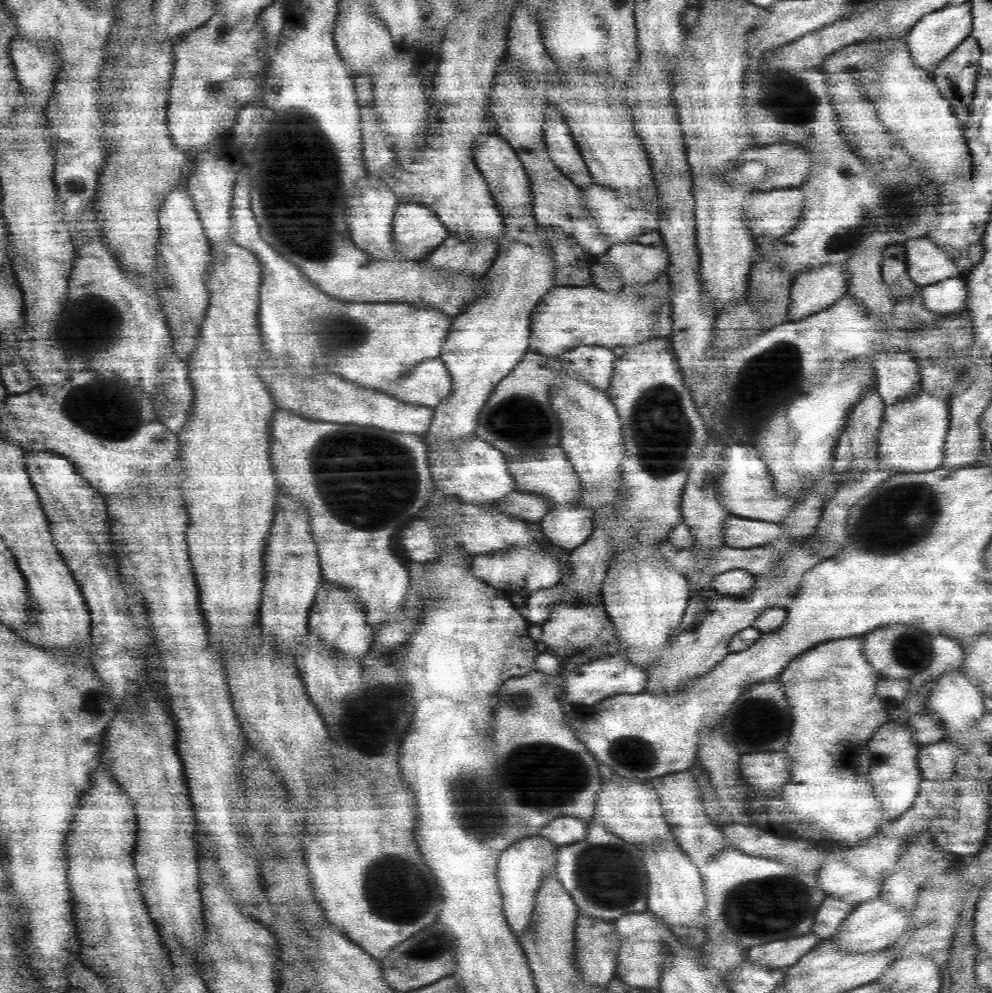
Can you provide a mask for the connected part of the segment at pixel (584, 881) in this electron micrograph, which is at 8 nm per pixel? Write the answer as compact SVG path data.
M588 828L582 842L559 847L555 874L563 888L576 900L577 910L580 914L604 914L604 912L618 912L618 916L624 916L634 910L644 910L644 900L648 898L649 882L647 872L637 845L620 840L618 836L606 832L604 828Z

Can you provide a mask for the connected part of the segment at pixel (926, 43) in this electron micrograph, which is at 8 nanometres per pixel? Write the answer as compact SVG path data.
M969 2L949 4L925 14L910 29L906 37L912 60L916 66L926 70L936 70L936 66L957 47L973 29L973 12Z

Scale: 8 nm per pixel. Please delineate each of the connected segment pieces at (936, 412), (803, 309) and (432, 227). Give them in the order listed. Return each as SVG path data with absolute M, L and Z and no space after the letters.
M922 392L896 404L885 405L884 420L879 428L877 446L873 455L882 469L892 473L916 472L925 473L942 468L945 438L949 429L949 403Z
M844 263L810 269L793 279L788 318L800 320L832 306L846 292Z
M400 204L392 217L392 245L402 260L418 263L448 238L446 226L420 204Z

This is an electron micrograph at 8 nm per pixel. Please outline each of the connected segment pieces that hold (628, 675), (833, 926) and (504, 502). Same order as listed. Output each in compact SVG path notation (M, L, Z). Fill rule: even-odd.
M596 660L590 664L582 664L578 668L574 668L570 674L562 676L565 680L564 693L568 702L576 702L576 706L594 706L607 697L617 694L634 694L645 692L647 683L649 682L648 669L643 666L630 666L622 660Z
M826 898L818 907L812 919L810 932L818 935L822 940L830 939L838 932L844 919L855 909L854 904L844 902L841 898Z
M580 480L580 486L578 486L578 496L576 496L576 502L574 504L556 504L552 502L550 498L546 496L540 496L534 493L525 493L518 491L516 488L509 492L505 497L496 501L501 511L505 511L506 514L513 514L515 517L522 518L527 522L536 522L541 520L543 516L546 516L550 510L554 510L556 506L574 506L574 508L584 508L580 506L580 492L582 490L595 490L595 484L592 484L590 488L582 488L582 486L590 486L590 484L583 484Z

